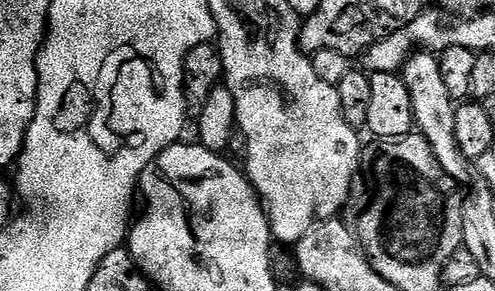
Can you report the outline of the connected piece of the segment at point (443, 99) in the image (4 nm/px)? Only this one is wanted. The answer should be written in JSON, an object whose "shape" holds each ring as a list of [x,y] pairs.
{"shape":[[[423,49],[407,56],[402,68],[404,89],[408,92],[408,106],[412,108],[412,121],[415,130],[427,141],[434,157],[438,157],[438,165],[457,184],[464,185],[468,178],[473,178],[473,164],[458,149],[458,141],[454,137],[454,100],[442,82],[440,64],[437,56]]]}

